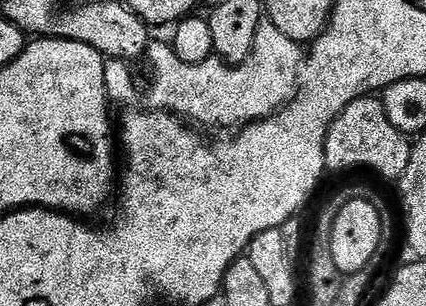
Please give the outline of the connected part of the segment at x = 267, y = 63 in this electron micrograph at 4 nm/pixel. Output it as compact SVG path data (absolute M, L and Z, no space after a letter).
M263 19L256 31L254 50L243 65L231 67L217 56L199 65L184 63L184 59L176 55L173 44L166 42L165 45L158 40L148 50L149 61L154 74L150 77L146 101L151 110L189 119L198 127L207 125L210 129L234 131L255 121L265 121L293 101L300 84L304 49L299 42L288 39L276 23Z

